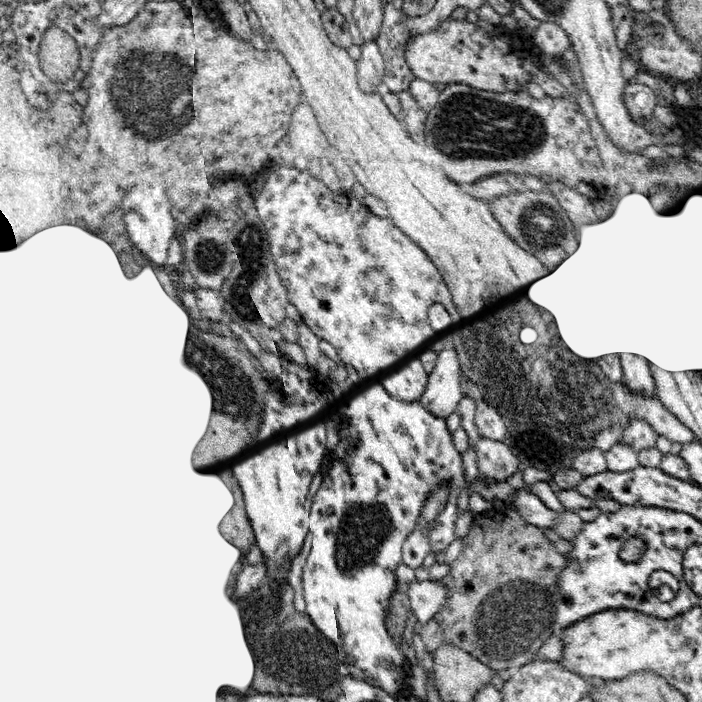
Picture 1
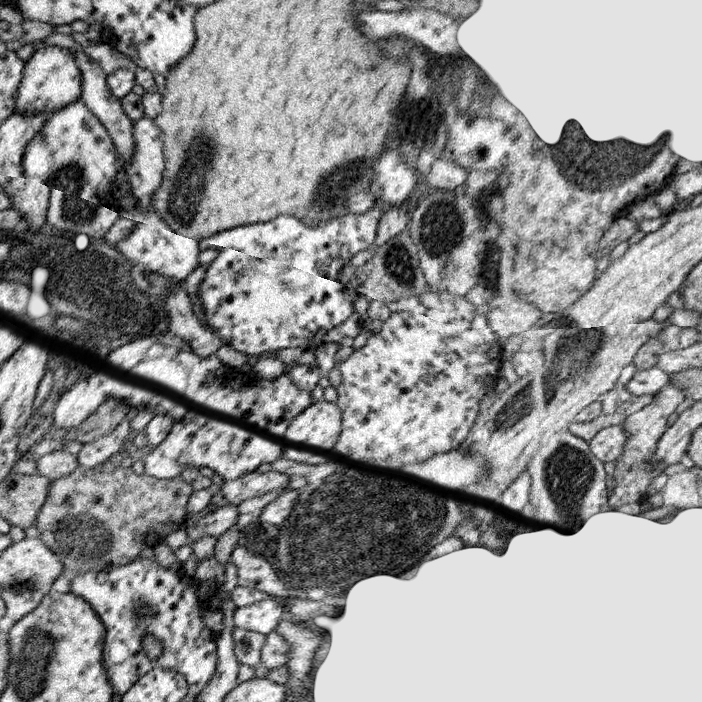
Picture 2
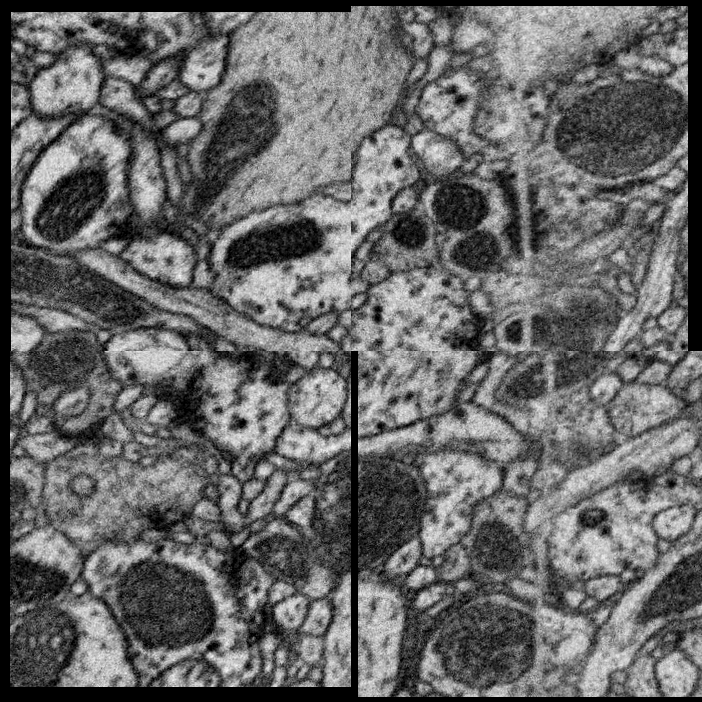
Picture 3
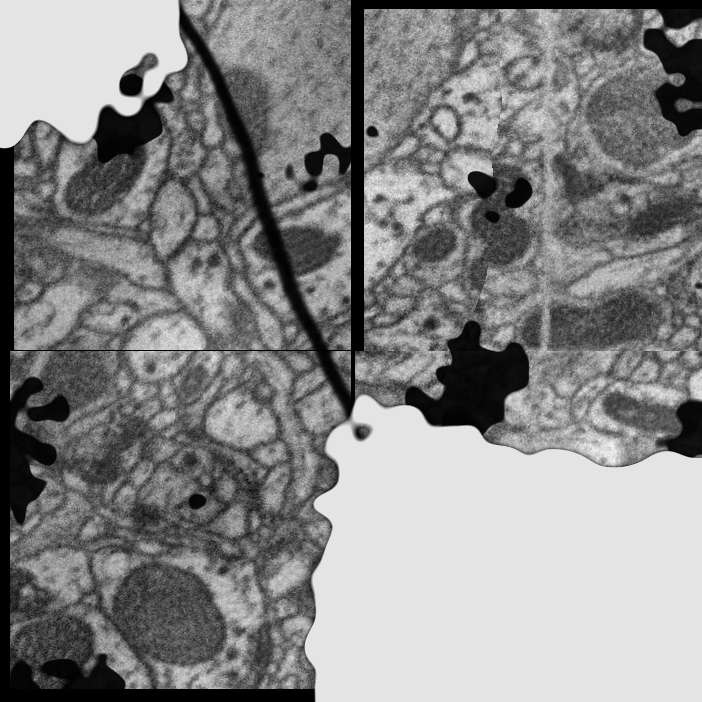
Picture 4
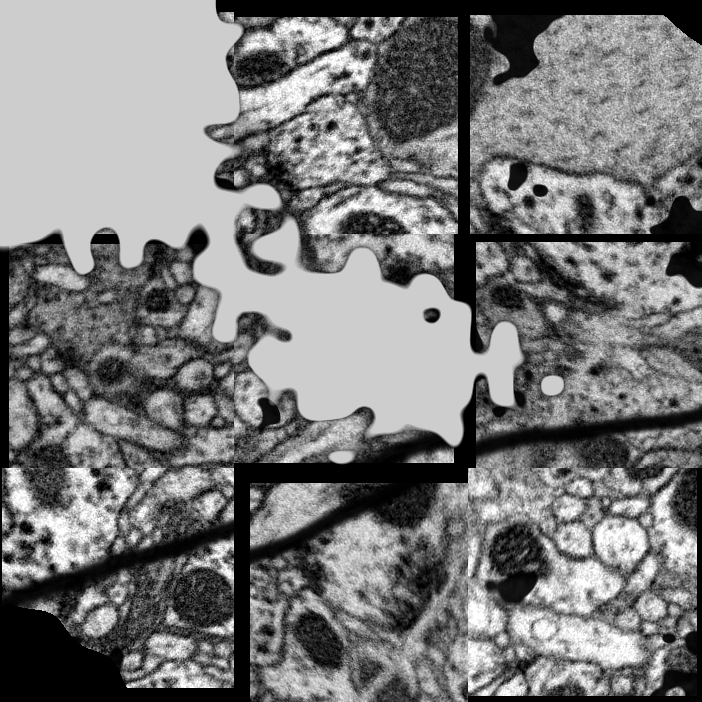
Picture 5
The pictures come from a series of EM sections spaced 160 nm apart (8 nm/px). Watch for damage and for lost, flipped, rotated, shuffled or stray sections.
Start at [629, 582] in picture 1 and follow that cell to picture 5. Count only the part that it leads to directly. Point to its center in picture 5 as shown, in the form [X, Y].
[68, 478]

